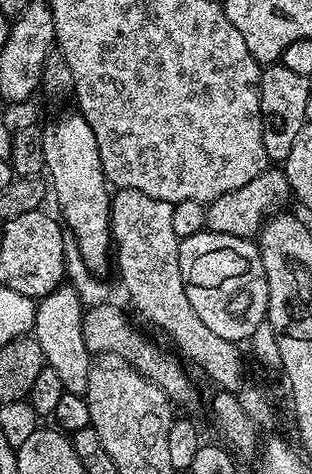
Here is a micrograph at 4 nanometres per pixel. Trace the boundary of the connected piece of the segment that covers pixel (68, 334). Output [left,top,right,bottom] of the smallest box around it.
[32,286,92,396]

